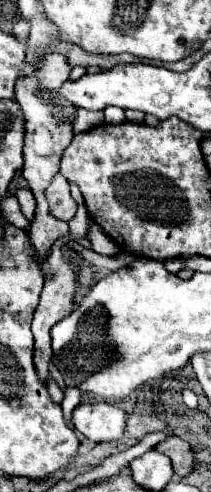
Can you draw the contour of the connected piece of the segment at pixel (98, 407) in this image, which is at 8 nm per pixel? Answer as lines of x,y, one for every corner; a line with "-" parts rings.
108,402
76,406
72,420
76,430
96,444
122,438
126,428
126,414

